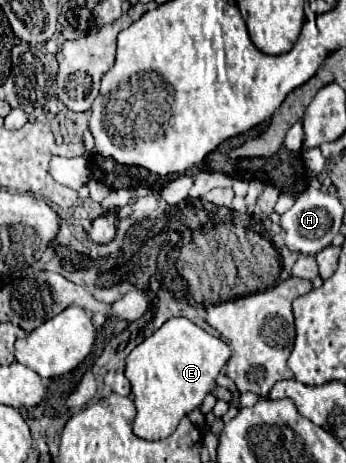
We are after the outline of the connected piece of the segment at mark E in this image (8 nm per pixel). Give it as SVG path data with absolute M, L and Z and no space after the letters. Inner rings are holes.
M169 318L126 358L125 376L131 382L133 402L137 406L133 432L143 440L163 440L171 436L179 420L199 408L203 398L215 388L215 378L219 386L229 388L239 400L240 392L235 390L235 384L225 374L219 374L229 356L231 348L221 338L205 332L187 318Z

